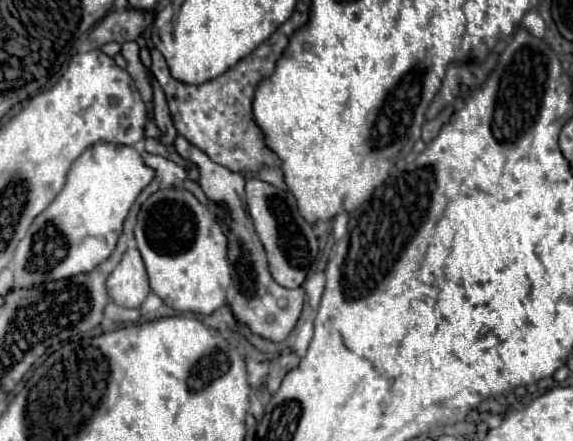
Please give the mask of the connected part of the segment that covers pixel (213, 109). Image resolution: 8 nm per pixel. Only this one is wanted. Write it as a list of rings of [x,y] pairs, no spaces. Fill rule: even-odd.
[[[287,20],[283,26],[279,26],[271,34],[271,38],[267,38],[259,48],[255,48],[249,54],[251,56],[251,70],[249,70],[249,56],[247,56],[247,58],[239,60],[233,68],[229,68],[225,74],[221,74],[221,76],[217,76],[209,82],[197,84],[197,86],[195,84],[183,84],[179,80],[175,80],[169,74],[167,62],[161,56],[161,52],[153,48],[151,50],[151,58],[153,58],[151,72],[155,74],[155,78],[159,80],[159,84],[165,90],[177,132],[181,136],[185,136],[189,142],[209,142],[211,150],[213,150],[213,162],[227,166],[233,172],[255,174],[263,166],[279,168],[281,160],[273,150],[267,148],[265,136],[253,120],[251,104],[253,104],[253,94],[255,94],[257,84],[273,74],[275,64],[281,58],[281,50],[287,48],[293,32],[295,32],[295,26],[293,26],[291,20]],[[251,82],[255,82],[255,86]]]

